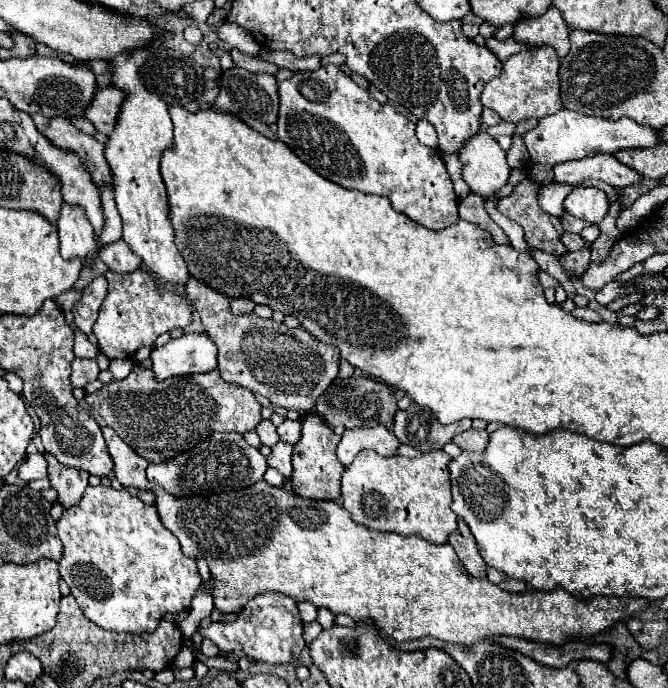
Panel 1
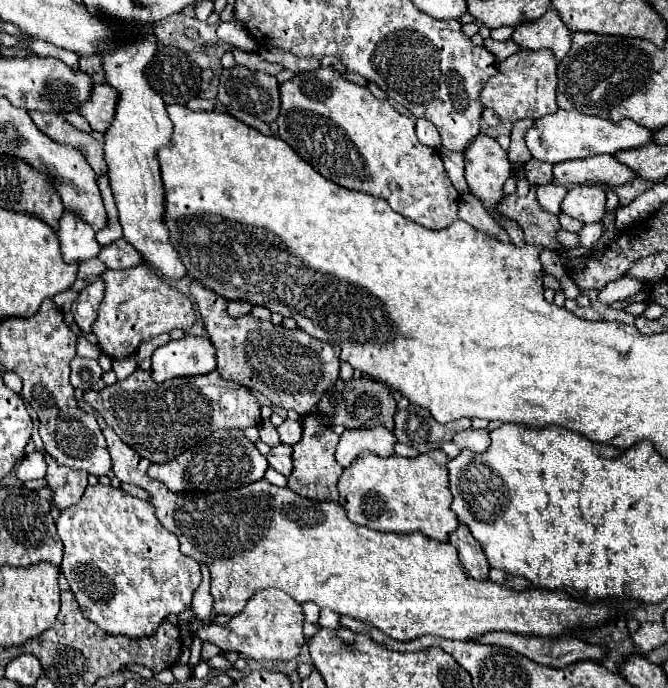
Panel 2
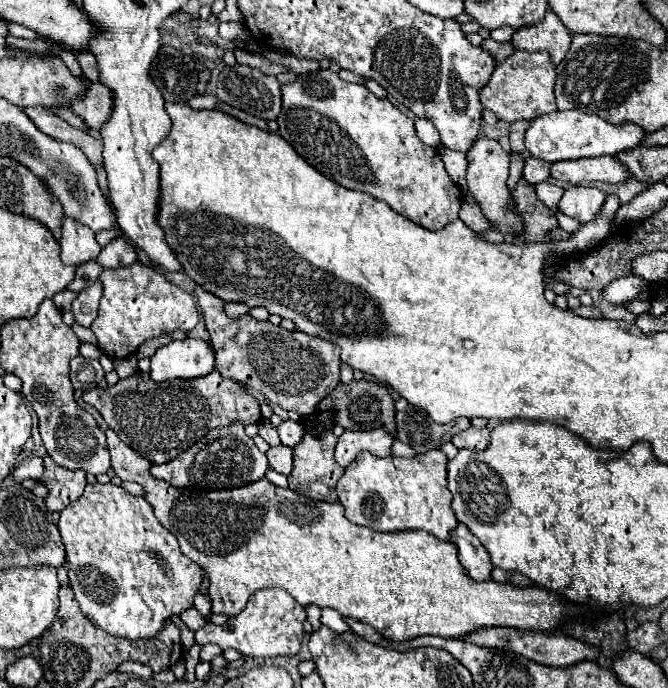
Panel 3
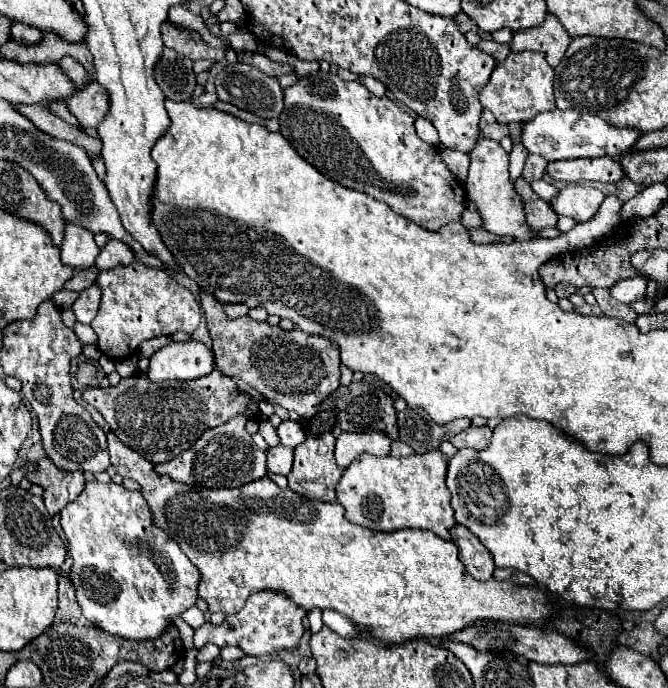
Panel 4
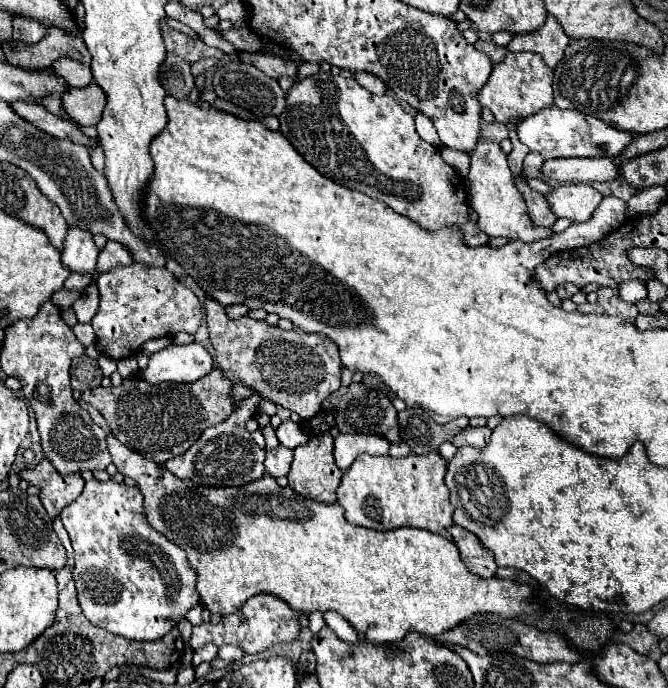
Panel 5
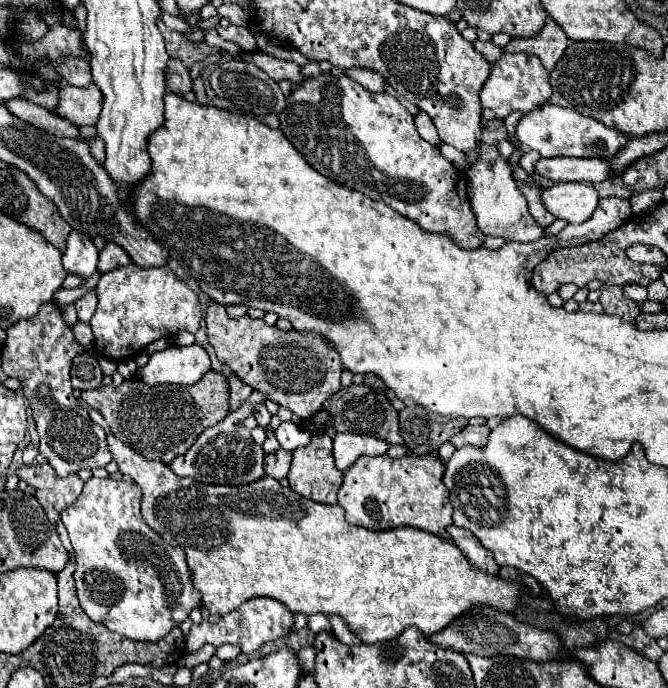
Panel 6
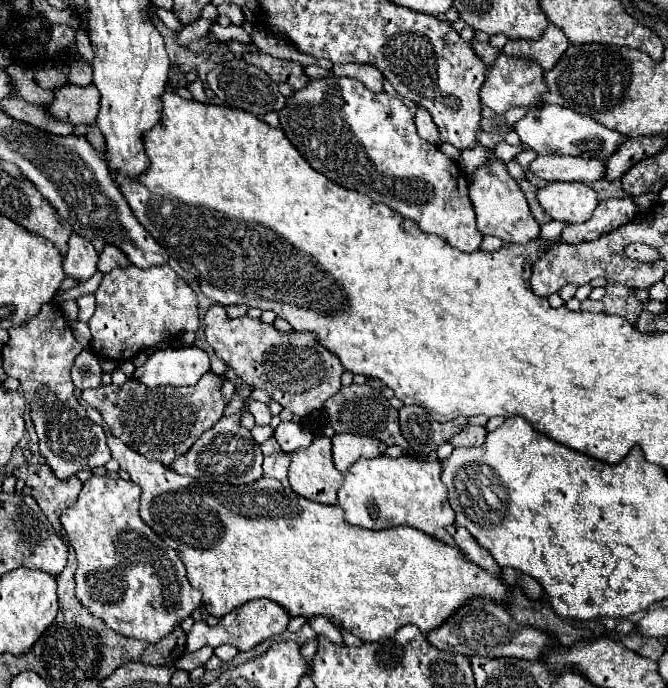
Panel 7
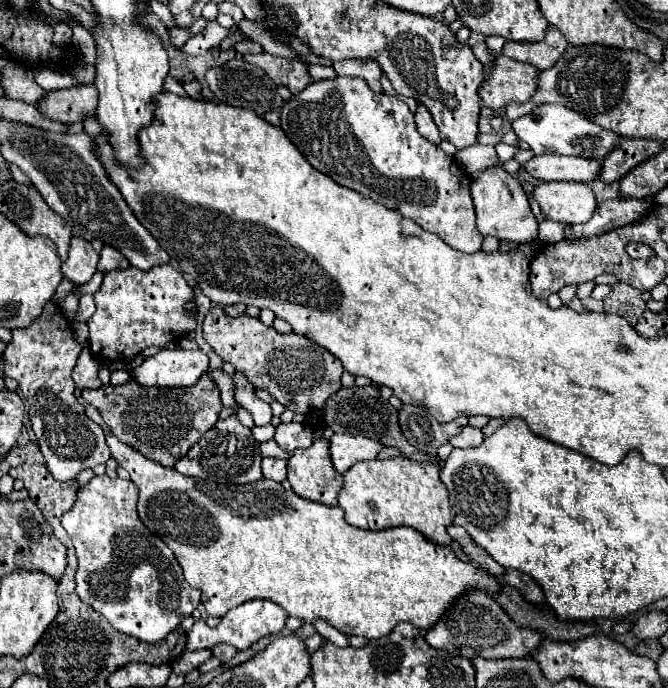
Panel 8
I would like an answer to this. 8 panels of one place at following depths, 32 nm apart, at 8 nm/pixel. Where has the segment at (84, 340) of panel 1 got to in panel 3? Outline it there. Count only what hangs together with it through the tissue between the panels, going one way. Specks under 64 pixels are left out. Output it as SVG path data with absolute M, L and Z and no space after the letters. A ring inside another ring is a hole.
M81 342L79 354L86 359L96 360L99 359L99 357L102 355L102 352L96 344Z

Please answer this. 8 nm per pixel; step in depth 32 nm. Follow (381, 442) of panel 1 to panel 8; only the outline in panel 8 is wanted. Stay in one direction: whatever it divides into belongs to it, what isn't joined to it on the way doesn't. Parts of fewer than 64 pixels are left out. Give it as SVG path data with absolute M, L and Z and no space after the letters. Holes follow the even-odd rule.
M334 434L330 438L330 456L332 464L338 472L346 472L358 460L370 460L380 454L384 446L378 440L370 440L364 436L348 436Z

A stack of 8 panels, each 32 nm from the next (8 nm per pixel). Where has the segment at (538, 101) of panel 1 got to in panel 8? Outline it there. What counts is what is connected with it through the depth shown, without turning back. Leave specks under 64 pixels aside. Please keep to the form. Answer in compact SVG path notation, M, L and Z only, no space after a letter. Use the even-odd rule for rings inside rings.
M498 56L480 86L480 100L496 112L502 112L514 102L528 102L536 94L538 76L540 70L532 68L532 64L516 64L516 60L508 60L508 56Z

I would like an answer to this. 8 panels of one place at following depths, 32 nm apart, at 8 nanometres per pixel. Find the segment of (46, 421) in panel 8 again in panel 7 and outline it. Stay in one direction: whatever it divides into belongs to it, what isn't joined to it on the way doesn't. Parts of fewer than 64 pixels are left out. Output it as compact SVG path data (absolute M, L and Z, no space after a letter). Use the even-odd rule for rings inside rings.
M48 302L42 306L40 314L34 316L32 320L28 320L28 324L16 326L12 330L8 330L10 338L2 350L2 366L4 372L12 378L20 380L20 388L24 392L26 402L30 404L30 416L36 428L36 434L40 438L40 454L46 458L46 464L54 470L54 474L58 478L68 478L74 476L76 472L84 470L84 468L98 468L98 466L106 466L106 462L110 462L110 450L106 446L106 434L102 430L102 426L94 424L88 416L84 406L80 406L80 402L76 400L74 386L70 380L70 368L74 364L74 358L82 352L82 344L78 344L78 340L72 334L72 328L68 326L68 322L64 320L60 306L54 302Z

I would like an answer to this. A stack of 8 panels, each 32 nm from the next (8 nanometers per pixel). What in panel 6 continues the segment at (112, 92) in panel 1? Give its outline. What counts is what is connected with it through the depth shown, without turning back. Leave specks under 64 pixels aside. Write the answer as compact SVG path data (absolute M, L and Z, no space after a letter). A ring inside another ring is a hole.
M90 84L86 88L62 86L58 112L62 118L74 122L76 126L94 126L100 118L102 102L104 96L96 84Z

